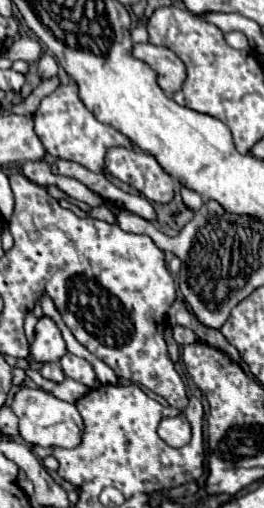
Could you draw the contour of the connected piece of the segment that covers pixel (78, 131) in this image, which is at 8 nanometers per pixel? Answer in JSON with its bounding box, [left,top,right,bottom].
[33,83,132,171]

